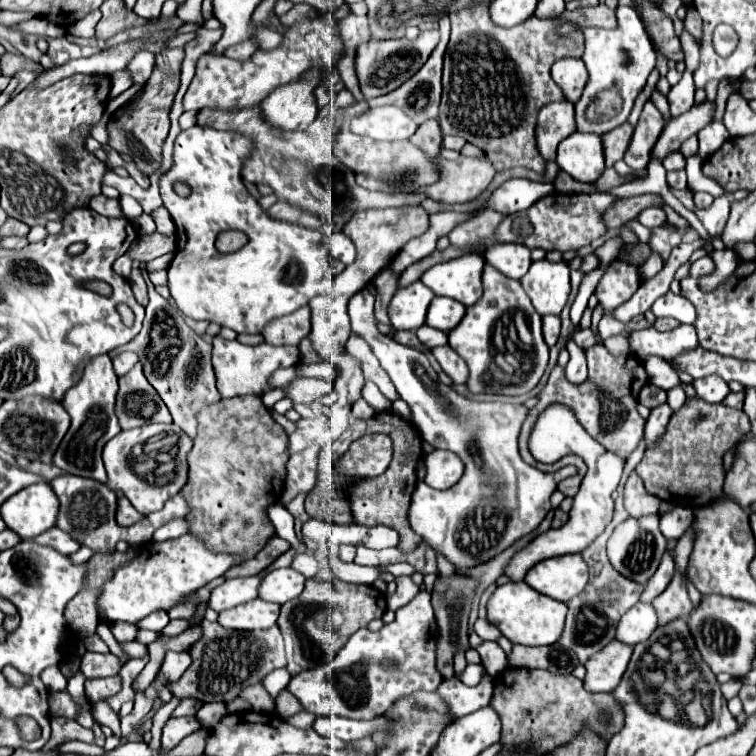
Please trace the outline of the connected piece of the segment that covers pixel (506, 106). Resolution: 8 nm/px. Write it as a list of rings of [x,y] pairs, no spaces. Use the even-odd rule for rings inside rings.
[[[488,3],[476,5],[472,9],[464,9],[450,15],[452,21],[452,35],[444,57],[444,77],[442,77],[442,103],[440,103],[440,117],[438,123],[442,127],[444,135],[460,135],[468,143],[480,147],[486,157],[492,161],[494,169],[498,173],[512,169],[512,167],[526,167],[536,173],[544,173],[546,161],[538,153],[536,147],[536,115],[538,111],[554,101],[564,101],[564,93],[560,87],[556,87],[554,79],[550,77],[550,67],[554,61],[564,57],[582,57],[584,53],[584,35],[582,27],[602,27],[612,29],[616,25],[616,13],[608,9],[604,3],[596,7],[580,7],[576,11],[564,11],[558,21],[556,19],[538,19],[528,17],[524,23],[502,29],[490,21],[488,15]],[[562,23],[574,23],[578,25],[576,31],[560,37],[556,33],[556,27]]]

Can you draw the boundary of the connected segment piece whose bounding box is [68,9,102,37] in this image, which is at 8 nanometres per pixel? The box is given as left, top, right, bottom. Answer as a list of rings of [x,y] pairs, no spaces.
[[[96,9],[94,13],[88,13],[86,19],[76,21],[74,25],[70,25],[68,33],[78,35],[78,37],[94,37],[94,27],[96,27],[96,23],[100,21],[100,17],[102,17],[102,11]]]

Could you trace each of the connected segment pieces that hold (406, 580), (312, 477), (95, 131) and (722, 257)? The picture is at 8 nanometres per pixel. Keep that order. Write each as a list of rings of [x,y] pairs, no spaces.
[[[396,577],[396,591],[388,595],[388,609],[396,611],[404,605],[408,605],[420,591],[420,587],[412,581],[412,577]]]
[[[304,449],[300,453],[290,455],[288,461],[288,477],[286,489],[282,495],[282,503],[288,505],[296,495],[308,493],[316,483],[316,449]]]
[[[104,113],[104,117],[100,119],[100,123],[96,123],[92,127],[92,137],[98,139],[102,145],[108,141],[108,133],[106,133],[106,123],[108,123],[108,113]]]
[[[714,249],[710,253],[710,257],[714,261],[714,271],[710,275],[704,275],[704,277],[698,279],[700,289],[706,289],[706,291],[722,285],[722,281],[726,281],[726,277],[730,277],[730,273],[738,265],[738,259],[736,259],[736,255],[730,249],[722,249],[722,251]]]

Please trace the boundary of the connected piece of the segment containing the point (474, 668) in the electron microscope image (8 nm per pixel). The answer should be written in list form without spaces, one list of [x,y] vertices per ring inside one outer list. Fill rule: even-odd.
[[[468,663],[468,665],[466,665],[466,669],[464,669],[462,673],[458,673],[456,677],[458,677],[464,685],[474,687],[474,685],[478,685],[478,683],[480,683],[480,679],[482,679],[482,665]]]

